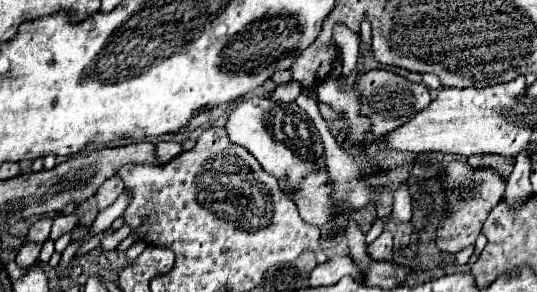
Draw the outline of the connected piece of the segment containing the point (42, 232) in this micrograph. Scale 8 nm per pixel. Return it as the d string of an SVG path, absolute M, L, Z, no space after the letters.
M40 218L38 222L34 222L28 228L28 234L24 238L24 244L42 244L44 240L48 240L50 226L52 226L52 220L50 218Z

